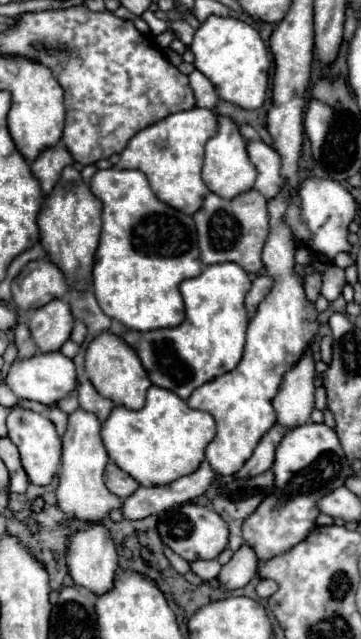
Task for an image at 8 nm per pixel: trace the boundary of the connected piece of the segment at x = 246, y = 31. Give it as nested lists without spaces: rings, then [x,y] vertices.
[[[212,16],[196,30],[190,50],[194,54],[194,66],[214,84],[220,100],[244,110],[256,110],[264,104],[270,60],[266,44],[250,24],[236,18]]]

